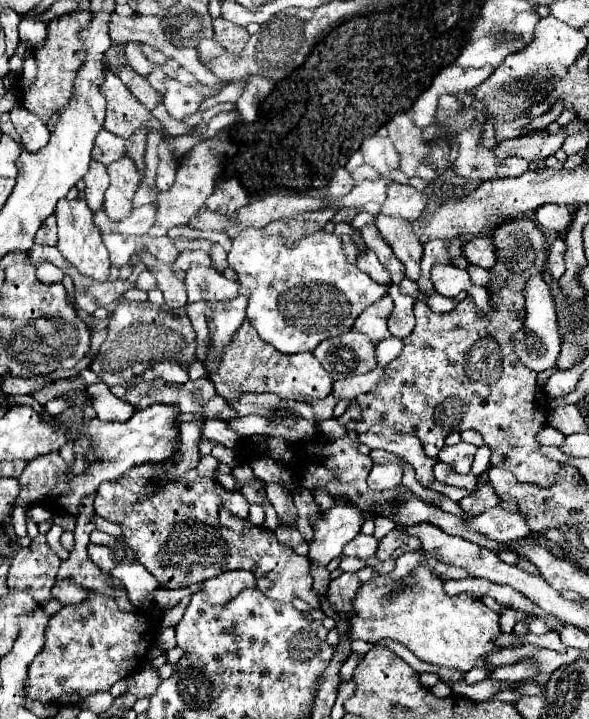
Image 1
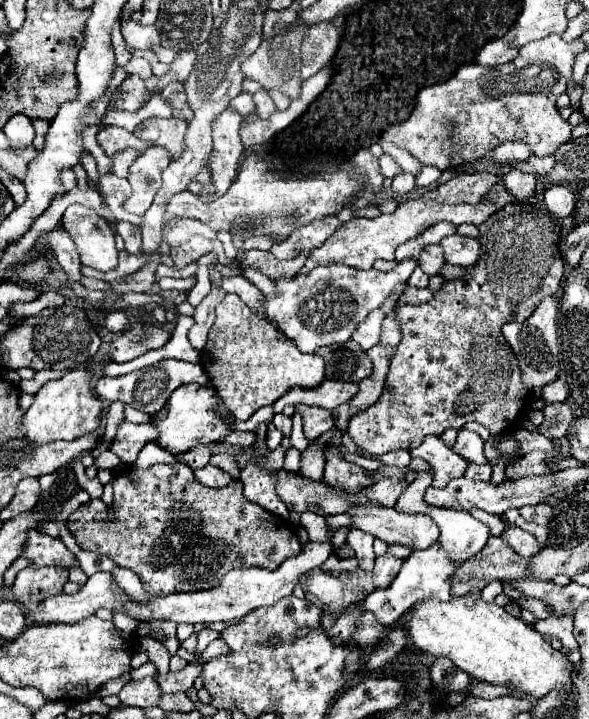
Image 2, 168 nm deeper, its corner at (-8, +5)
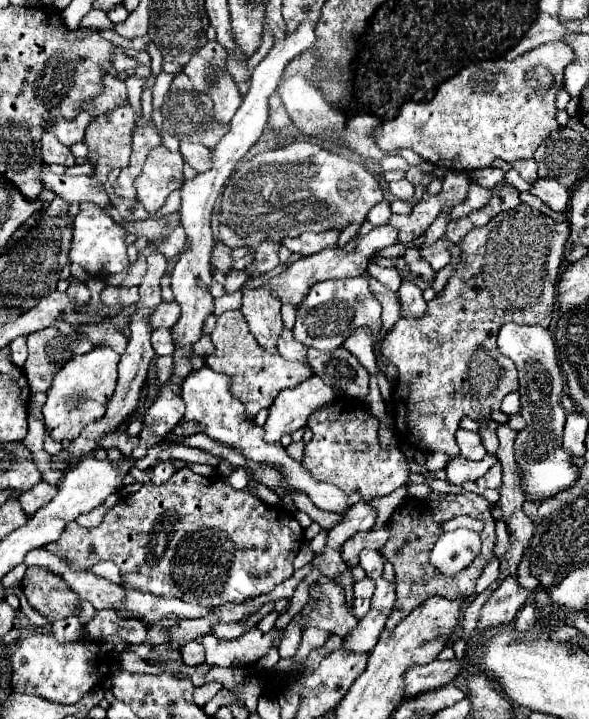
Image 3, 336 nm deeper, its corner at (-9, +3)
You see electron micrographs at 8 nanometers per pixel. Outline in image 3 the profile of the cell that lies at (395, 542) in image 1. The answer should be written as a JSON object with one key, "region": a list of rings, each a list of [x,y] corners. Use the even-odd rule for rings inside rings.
{"region":[[[385,578],[375,580],[375,594],[371,600],[371,606],[377,610],[391,610],[395,604],[395,582],[389,582]]]}

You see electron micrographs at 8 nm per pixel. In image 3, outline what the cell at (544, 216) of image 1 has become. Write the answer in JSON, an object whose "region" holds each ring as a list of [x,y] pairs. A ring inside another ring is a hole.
{"region":[[[539,178],[533,188],[531,194],[539,196],[551,210],[563,214],[569,208],[569,190],[565,186],[561,186],[557,180],[545,180]]]}

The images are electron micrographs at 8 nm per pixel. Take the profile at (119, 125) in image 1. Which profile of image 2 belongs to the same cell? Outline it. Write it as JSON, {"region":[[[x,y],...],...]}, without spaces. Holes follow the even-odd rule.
{"region":[[[150,118],[144,120],[134,134],[140,140],[152,142],[156,146],[164,146],[174,158],[180,158],[184,152],[184,134],[186,134],[186,122],[174,120],[174,118]]]}

